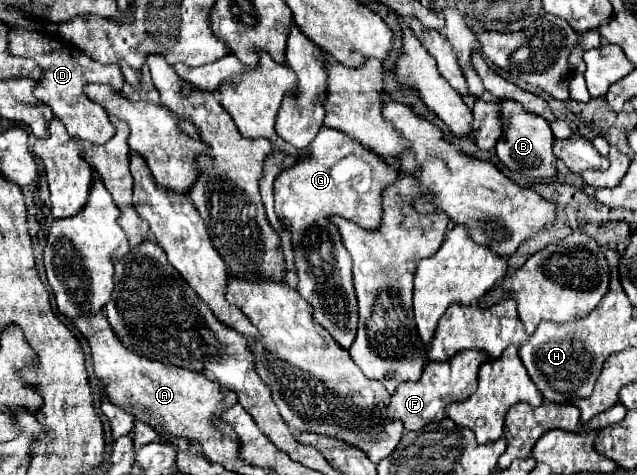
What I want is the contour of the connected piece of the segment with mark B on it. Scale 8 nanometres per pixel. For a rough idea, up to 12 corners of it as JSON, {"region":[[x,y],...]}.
{"region":[[502,102],[496,156],[528,178],[556,176],[542,116]]}

